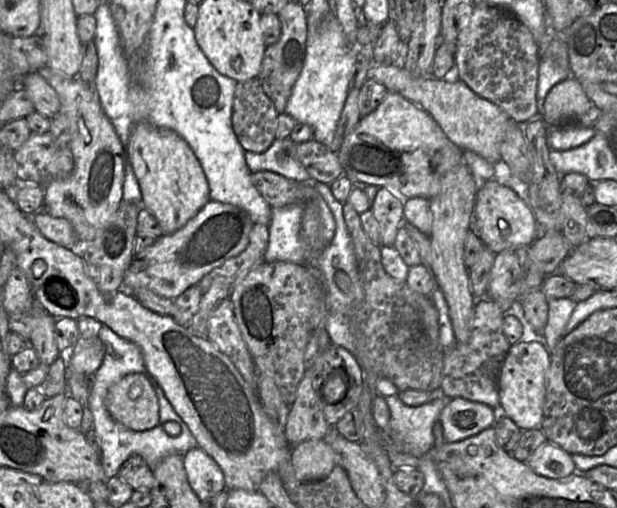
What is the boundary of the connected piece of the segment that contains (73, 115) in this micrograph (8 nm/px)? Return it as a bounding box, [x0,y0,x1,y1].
[38,64,125,243]

